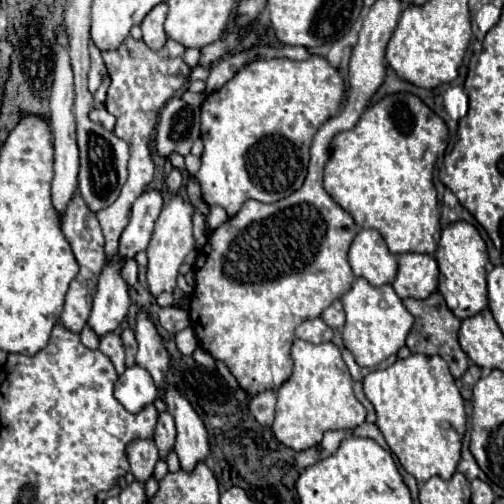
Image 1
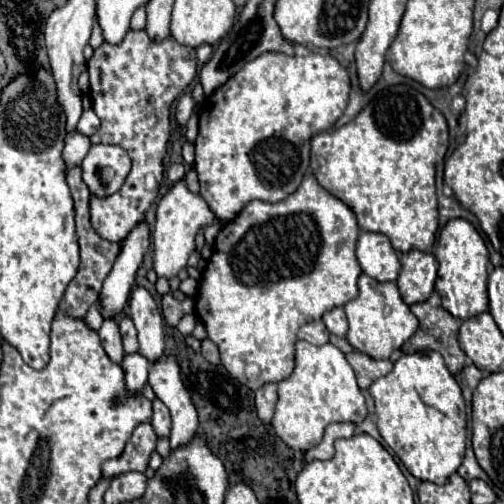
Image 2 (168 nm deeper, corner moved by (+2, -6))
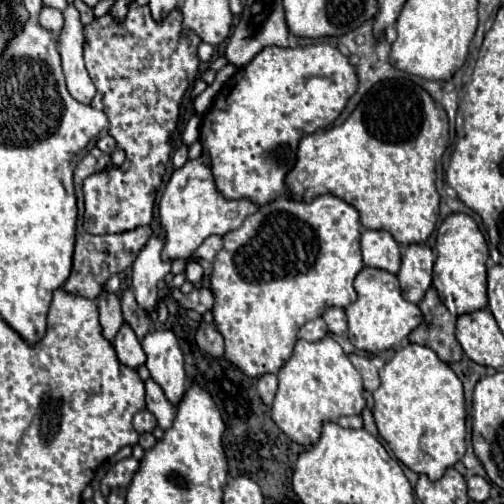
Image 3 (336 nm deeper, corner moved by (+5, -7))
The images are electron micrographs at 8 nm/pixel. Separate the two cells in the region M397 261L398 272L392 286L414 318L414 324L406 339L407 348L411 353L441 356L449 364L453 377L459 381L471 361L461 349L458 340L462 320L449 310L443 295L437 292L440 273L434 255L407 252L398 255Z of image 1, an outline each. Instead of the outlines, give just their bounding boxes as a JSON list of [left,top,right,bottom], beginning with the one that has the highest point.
[[392,252,439,299],[403,291,471,381]]

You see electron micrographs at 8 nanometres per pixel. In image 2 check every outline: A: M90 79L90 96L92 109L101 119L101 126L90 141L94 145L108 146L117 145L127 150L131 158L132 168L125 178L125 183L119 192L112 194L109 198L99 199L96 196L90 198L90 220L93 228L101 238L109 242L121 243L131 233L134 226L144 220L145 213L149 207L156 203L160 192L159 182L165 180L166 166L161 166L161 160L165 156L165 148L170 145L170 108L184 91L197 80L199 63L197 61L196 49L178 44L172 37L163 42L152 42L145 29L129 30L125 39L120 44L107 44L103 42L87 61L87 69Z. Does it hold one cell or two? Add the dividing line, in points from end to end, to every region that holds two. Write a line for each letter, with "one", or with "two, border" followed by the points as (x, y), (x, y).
A: one

